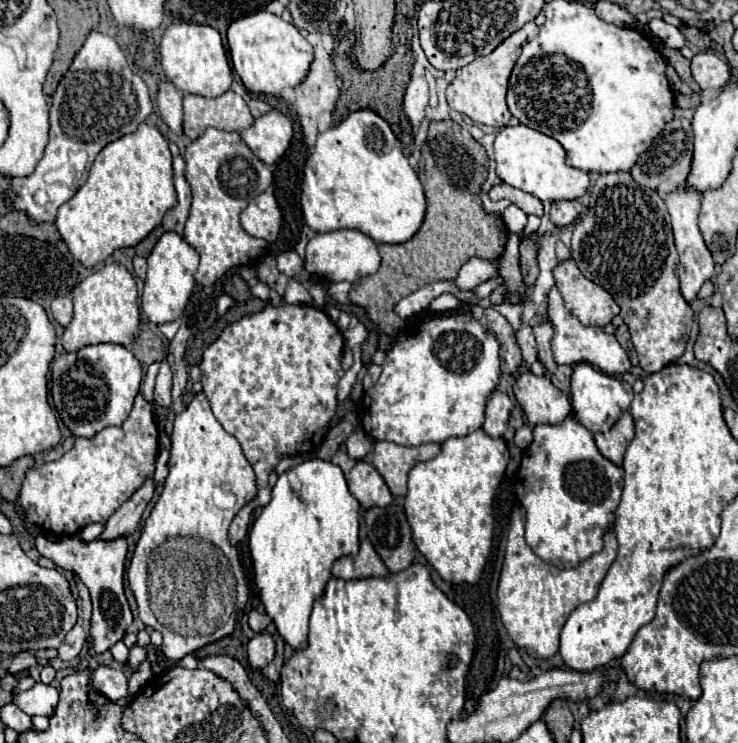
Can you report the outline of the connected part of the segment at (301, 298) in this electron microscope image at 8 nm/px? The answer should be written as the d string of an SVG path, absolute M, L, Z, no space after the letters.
M291 279L288 283L284 298L289 304L311 304L312 302L308 291L295 279Z

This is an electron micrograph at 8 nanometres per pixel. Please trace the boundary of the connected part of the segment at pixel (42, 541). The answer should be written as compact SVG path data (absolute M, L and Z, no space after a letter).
M44 535L36 537L38 553L50 557L60 569L72 569L80 581L88 587L92 599L92 619L90 619L90 635L94 639L96 653L108 651L116 641L120 641L126 629L132 625L132 613L124 595L124 561L128 553L126 537L118 537L114 541L84 541L82 537L64 537L60 541L50 541Z

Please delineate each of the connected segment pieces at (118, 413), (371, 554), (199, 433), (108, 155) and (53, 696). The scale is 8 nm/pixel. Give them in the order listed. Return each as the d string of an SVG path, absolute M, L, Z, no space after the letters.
M114 343L88 345L78 349L76 353L64 353L52 363L52 399L64 425L76 437L92 437L104 427L124 423L124 419L128 417L128 411L132 409L134 397L138 395L140 381L142 381L142 367L134 357L134 353L124 345L114 345Z
M364 539L360 543L358 555L346 555L340 557L334 567L332 575L338 579L364 579L364 577L386 577L388 569L374 551L370 539Z
M198 393L192 403L180 415L176 415L168 467L170 469L164 489L150 517L146 519L142 535L136 543L134 557L128 567L128 585L138 601L138 615L142 623L150 629L156 629L156 623L160 625L160 633L164 637L162 651L170 661L176 661L208 643L230 635L218 631L228 623L234 611L243 610L247 604L250 594L249 581L246 581L246 572L240 565L236 549L228 541L228 525L234 515L244 507L244 503L256 497L256 475L252 471L252 465L246 461L236 437L228 435L212 415L210 403L204 393Z
M140 123L134 133L108 143L96 155L86 183L58 209L54 225L72 255L84 267L94 267L116 249L138 245L176 203L168 143L156 127Z
M36 683L28 691L20 691L12 703L16 703L24 713L28 715L52 715L56 703L58 703L58 689L52 685Z

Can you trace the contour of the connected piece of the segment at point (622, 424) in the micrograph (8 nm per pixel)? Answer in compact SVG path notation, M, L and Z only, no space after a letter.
M624 411L622 417L618 419L618 423L608 433L594 433L594 439L596 439L600 453L606 459L610 459L614 465L620 467L624 453L626 453L626 447L634 439L632 415L628 411Z

